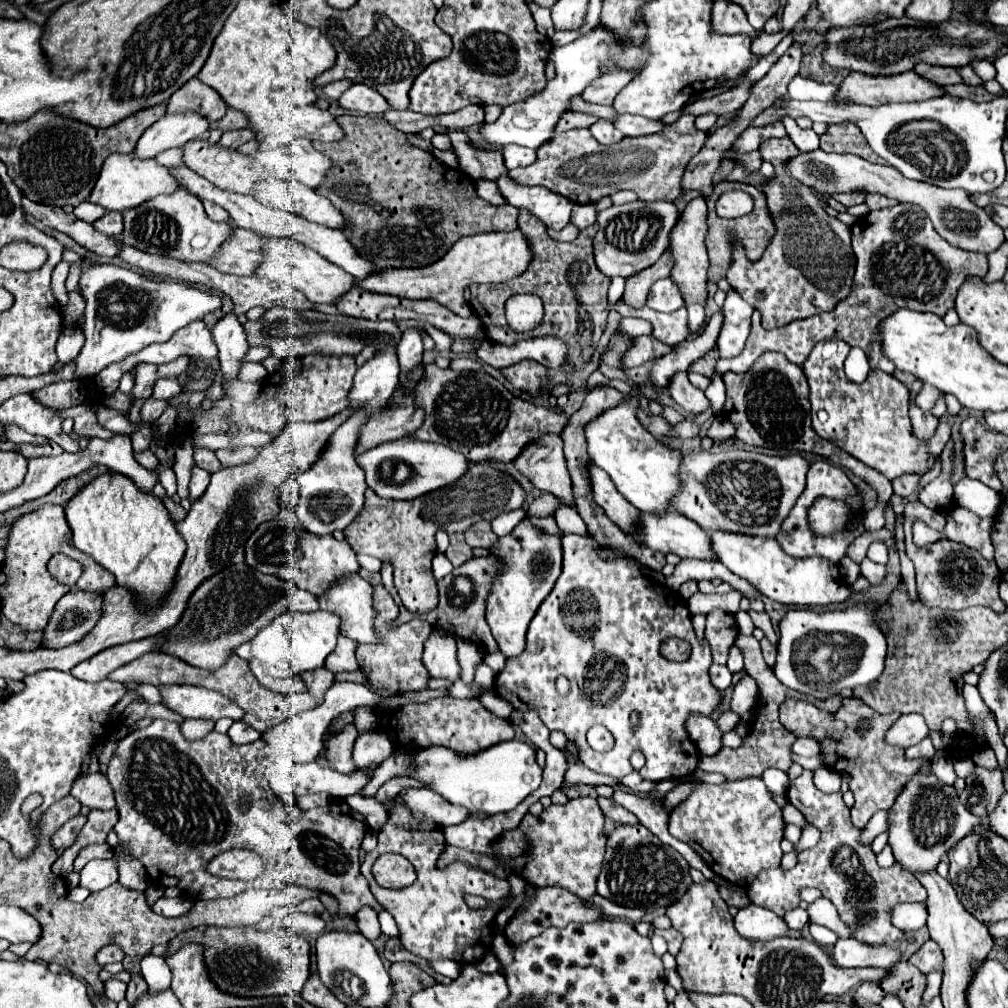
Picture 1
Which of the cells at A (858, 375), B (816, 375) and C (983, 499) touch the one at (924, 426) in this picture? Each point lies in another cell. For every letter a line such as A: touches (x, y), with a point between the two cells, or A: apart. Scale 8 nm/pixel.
A: apart
B: touches (912, 427)
C: apart

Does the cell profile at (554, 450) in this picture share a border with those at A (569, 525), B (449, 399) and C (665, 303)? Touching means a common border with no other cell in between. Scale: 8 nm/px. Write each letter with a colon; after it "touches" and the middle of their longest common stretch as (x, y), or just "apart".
A: touches (567, 505)
B: touches (536, 442)
C: apart

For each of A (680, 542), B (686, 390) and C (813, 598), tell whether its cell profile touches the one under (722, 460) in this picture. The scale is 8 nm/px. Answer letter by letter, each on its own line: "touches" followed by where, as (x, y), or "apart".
A: touches (692, 520)
B: apart
C: touches (742, 534)

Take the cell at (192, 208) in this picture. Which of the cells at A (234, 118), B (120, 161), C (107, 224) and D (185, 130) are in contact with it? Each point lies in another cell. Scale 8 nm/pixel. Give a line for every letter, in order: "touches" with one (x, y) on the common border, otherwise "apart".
A: apart
B: touches (152, 199)
C: touches (123, 226)
D: apart

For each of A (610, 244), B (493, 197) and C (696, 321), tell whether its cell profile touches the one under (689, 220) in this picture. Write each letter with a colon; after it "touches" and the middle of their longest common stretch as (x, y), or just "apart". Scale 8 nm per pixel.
A: touches (672, 229)
B: apart
C: touches (694, 303)

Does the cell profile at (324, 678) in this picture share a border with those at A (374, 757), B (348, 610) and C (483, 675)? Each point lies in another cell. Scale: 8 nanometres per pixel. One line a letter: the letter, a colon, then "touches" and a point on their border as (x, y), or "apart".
A: apart
B: apart
C: apart

